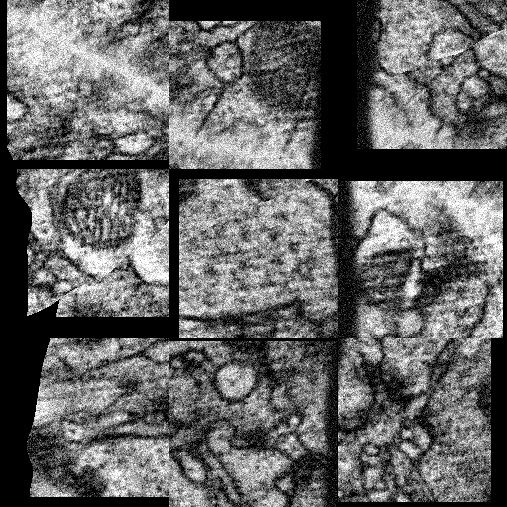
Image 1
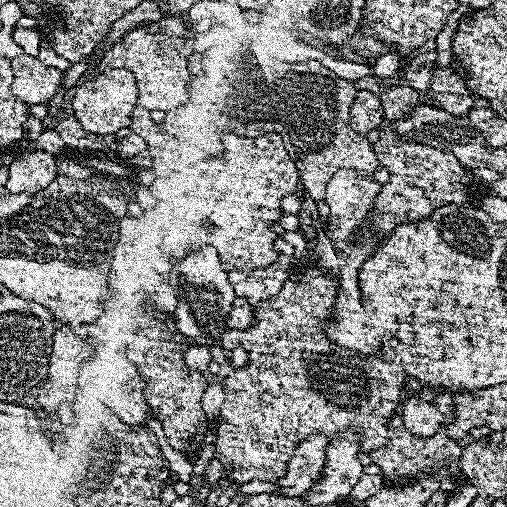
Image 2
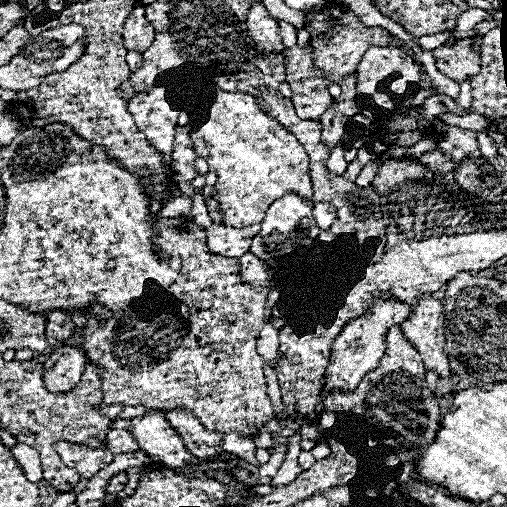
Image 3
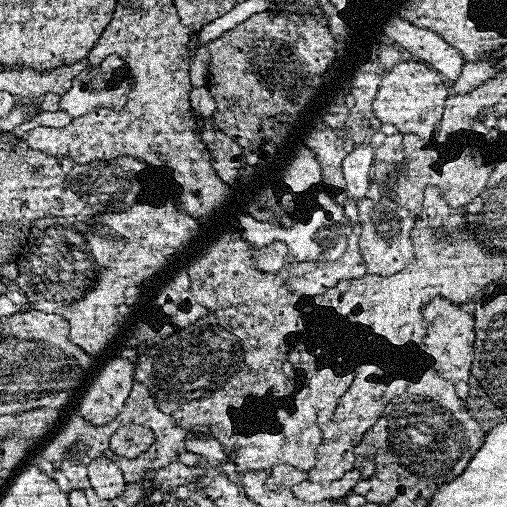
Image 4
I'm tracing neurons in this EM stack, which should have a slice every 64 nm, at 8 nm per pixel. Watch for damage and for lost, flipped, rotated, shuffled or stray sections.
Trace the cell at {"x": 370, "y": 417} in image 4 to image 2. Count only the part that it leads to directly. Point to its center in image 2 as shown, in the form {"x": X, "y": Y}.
{"x": 121, "y": 389}

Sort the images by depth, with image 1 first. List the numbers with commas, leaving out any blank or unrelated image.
1, 2, 3, 4

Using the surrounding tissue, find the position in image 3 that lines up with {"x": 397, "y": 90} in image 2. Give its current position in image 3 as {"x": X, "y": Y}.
{"x": 106, "y": 8}

